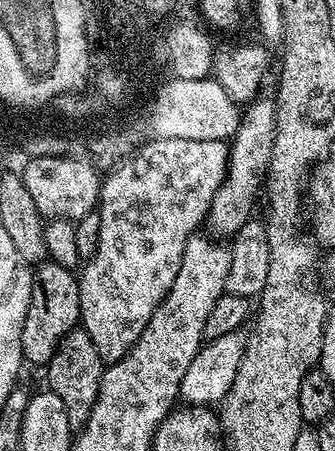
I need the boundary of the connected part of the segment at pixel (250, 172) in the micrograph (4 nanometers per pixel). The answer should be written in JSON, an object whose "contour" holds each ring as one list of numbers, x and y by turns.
{"contour":[[256,97,246,104,239,120,235,138,230,140,227,156,227,175,217,189,215,202,205,220,205,227,212,236,227,241,235,236,253,218,251,206,255,203,257,191,265,181,267,167,271,164,273,137,275,136,275,100]]}

